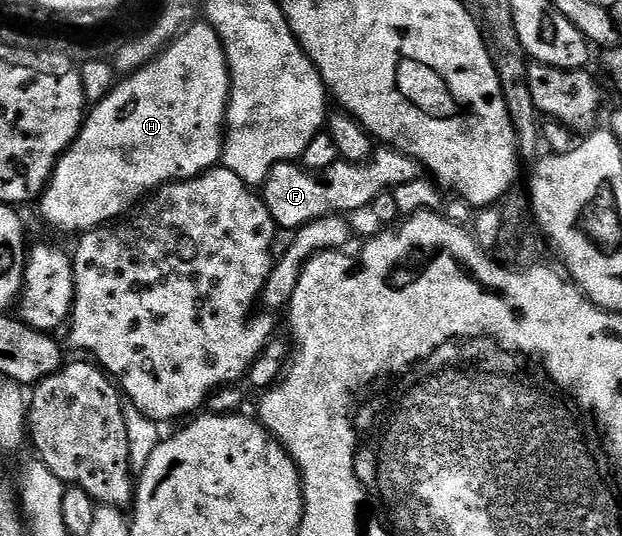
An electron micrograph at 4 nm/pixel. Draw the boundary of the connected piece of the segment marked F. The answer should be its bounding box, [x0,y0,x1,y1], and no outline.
[261,146,424,230]

